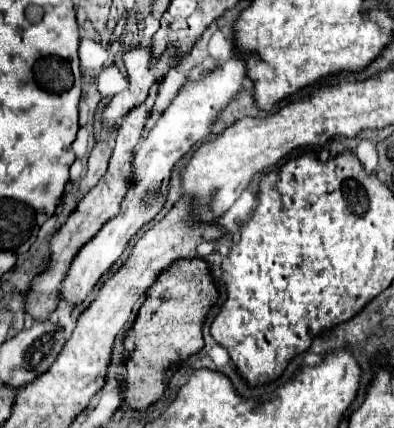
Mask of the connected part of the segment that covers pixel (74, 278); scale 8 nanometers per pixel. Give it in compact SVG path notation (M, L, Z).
M234 55L226 61L222 69L210 71L202 75L196 83L186 85L178 91L162 119L156 121L156 125L142 137L136 157L134 157L134 177L130 183L130 189L122 201L120 213L110 219L74 257L70 271L60 285L60 299L68 301L70 305L80 305L88 291L98 283L98 279L120 259L122 251L126 249L128 241L140 231L146 221L152 221L160 209L166 203L168 189L170 189L170 173L174 165L192 149L194 143L206 139L212 131L212 123L218 119L224 105L228 105L234 95L242 89L242 83L246 79L246 65L244 61Z

